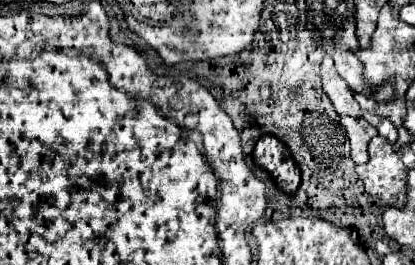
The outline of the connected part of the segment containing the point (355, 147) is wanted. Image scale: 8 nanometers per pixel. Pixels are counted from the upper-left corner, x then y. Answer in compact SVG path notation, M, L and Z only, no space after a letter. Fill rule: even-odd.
M339 116L339 124L347 130L349 142L351 142L351 158L355 160L355 164L365 164L369 160L367 156L367 142L377 136L377 130L367 124L367 120L359 118L351 118L351 116Z

